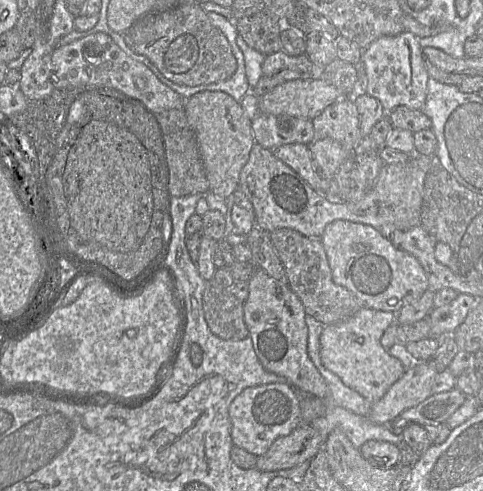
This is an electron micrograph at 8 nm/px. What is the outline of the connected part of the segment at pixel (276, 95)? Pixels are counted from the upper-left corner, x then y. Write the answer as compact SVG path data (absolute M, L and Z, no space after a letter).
M322 79L291 80L260 97L259 112L313 120L342 97L341 91Z

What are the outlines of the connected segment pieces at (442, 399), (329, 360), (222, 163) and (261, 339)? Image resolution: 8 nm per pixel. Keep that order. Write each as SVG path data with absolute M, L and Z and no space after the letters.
M460 390L433 394L415 407L403 411L395 420L388 424L394 435L403 433L410 423L439 425L446 423L448 418L464 403L467 396Z
M361 308L346 320L326 325L320 335L323 366L370 403L380 400L406 370L401 361L391 356L380 343L384 331L395 322L396 314Z
M203 91L188 98L185 114L196 135L209 190L225 199L238 187L240 172L255 143L252 120L248 118L240 102L220 91Z
M255 266L248 281L249 293L243 302L244 322L252 339L254 351L269 372L284 377L305 396L330 401L330 390L308 355L308 327L304 307L288 285L271 278Z

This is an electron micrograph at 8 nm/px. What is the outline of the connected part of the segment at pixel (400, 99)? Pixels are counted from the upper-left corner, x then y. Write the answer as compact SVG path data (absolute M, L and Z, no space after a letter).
M411 32L382 36L362 52L361 64L367 77L366 93L379 100L387 113L398 106L422 111L427 97L429 74L425 67L422 47Z

